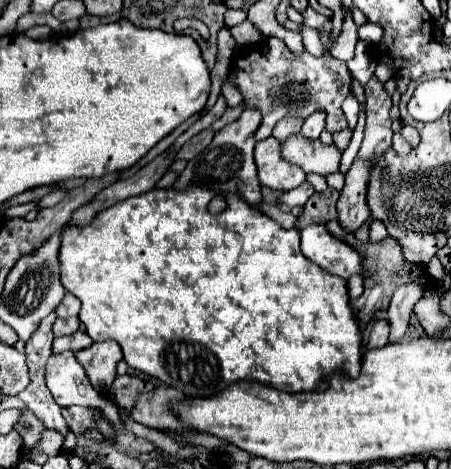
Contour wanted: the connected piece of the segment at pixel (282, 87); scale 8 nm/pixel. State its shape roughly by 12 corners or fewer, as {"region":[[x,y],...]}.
{"region":[[268,37],[236,55],[226,81],[262,113],[348,127],[344,61],[294,55]]}

